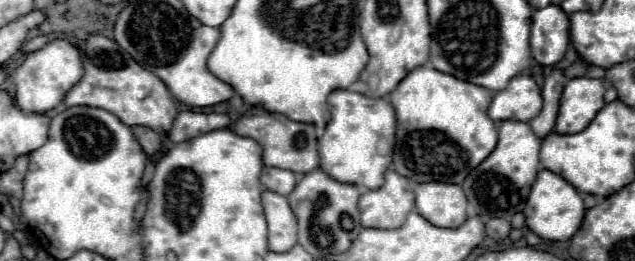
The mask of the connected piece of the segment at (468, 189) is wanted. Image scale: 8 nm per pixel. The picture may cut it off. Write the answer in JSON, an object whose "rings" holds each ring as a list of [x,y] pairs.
{"rings":[[[503,121],[499,127],[497,147],[463,181],[463,191],[467,195],[471,211],[479,217],[503,217],[503,219],[521,213],[525,209],[529,189],[539,171],[539,147],[541,139],[533,133],[529,123]]]}

